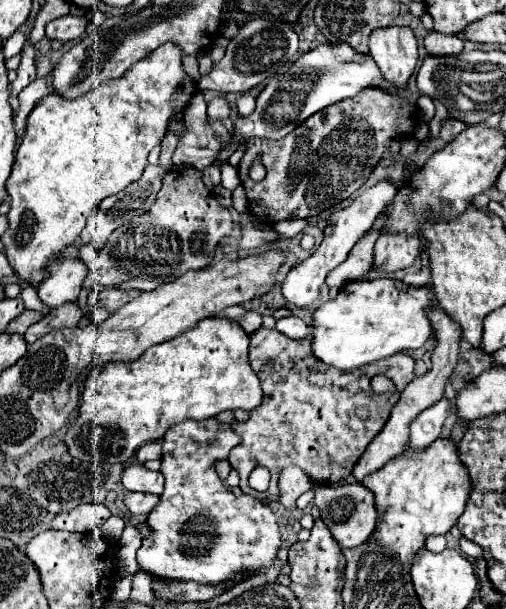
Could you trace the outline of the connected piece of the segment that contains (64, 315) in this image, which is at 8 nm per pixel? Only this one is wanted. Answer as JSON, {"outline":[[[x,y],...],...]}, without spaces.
{"outline":[[[66,302],[64,306],[58,306],[58,310],[50,310],[40,322],[32,324],[24,338],[28,344],[36,342],[40,336],[52,332],[52,330],[60,330],[60,328],[74,328],[82,318],[82,310],[78,306],[78,302]]]}

